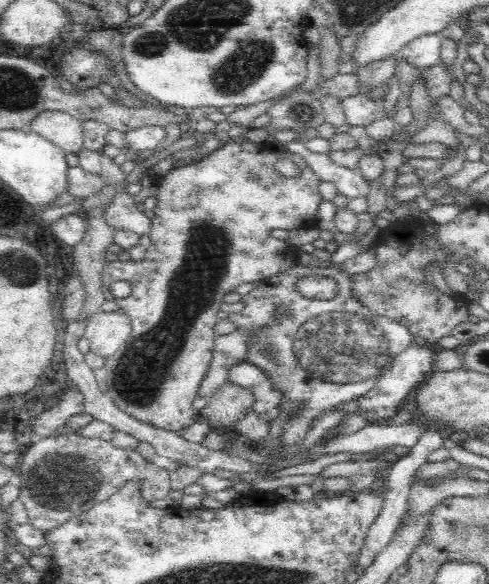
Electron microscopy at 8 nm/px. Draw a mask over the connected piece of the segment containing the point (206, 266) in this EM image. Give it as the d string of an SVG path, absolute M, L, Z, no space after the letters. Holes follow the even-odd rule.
M236 140L235 143L226 144L214 151L211 151L206 157L198 160L194 164L189 164L181 167L173 167L168 169L166 175L158 175L154 172L157 189L157 203L151 214L152 224L150 230L150 245L146 248L145 257L143 260L122 262L117 259L113 262L106 262L104 264L104 271L102 274L102 285L104 288L104 297L106 300L112 300L119 305L121 313L128 314L132 320L131 336L127 339L126 344L120 349L117 354L108 356L105 360L104 368L106 372L106 384L108 386L107 394L114 401L117 407L123 412L130 414L133 418L144 422L145 424L152 424L157 428L177 432L181 428L187 428L193 424L193 418L198 414L192 407L194 398L197 398L197 390L199 384L205 376L212 360L212 350L216 335L213 333L213 326L217 324L219 319L216 314L219 312L219 306L223 303L223 296L228 292L233 291L235 286L243 284L243 282L255 283L261 278L268 275L283 274L289 272L293 268L293 248L286 248L285 239L276 239L273 237L273 229L284 228L285 230L306 228L308 225L315 226L315 214L317 214L317 206L323 200L319 195L317 186L322 182L317 178L314 170L307 164L307 161L299 154L290 153L288 150L279 152L276 149L264 150L263 144L253 143L251 141ZM279 157L291 159L295 164L300 166L300 177L285 178L277 171L275 171L275 160ZM116 280L124 280L130 284L131 293L127 297L118 298L111 293L109 288Z

